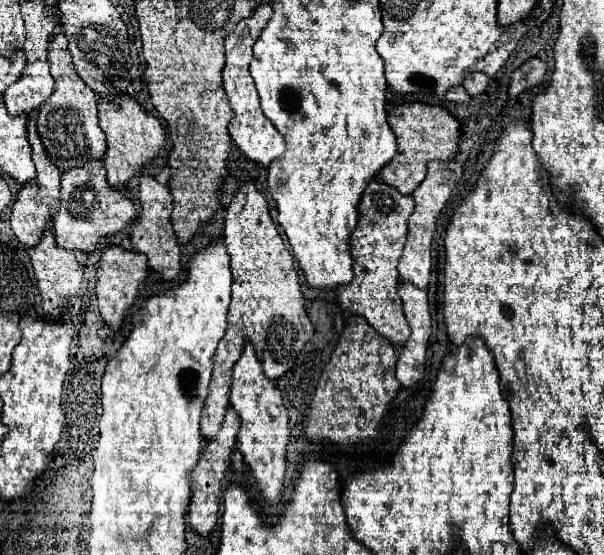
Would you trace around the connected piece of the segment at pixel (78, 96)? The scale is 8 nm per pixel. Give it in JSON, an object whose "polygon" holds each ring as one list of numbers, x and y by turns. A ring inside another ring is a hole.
{"polygon":[[64,33,52,35,48,45,48,63,50,63,50,73,56,79,56,87,38,113,36,129,44,147,48,149,50,161,60,171,66,171,80,163,104,159,106,135,98,125,98,97,76,73,68,51,68,39,64,37]]}

